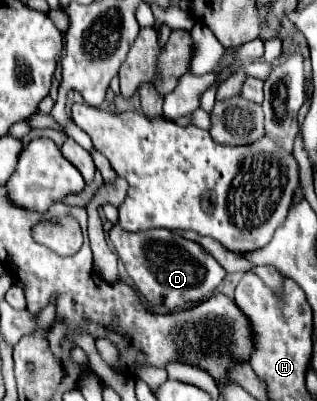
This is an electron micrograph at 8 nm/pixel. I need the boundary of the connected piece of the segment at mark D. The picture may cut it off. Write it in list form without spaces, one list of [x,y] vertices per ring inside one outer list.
[[[113,225],[109,231],[109,239],[115,245],[129,277],[133,279],[133,285],[153,305],[177,309],[185,303],[205,301],[225,277],[225,269],[209,251],[205,251],[199,243],[183,239],[169,229],[147,229],[133,233],[123,231],[119,225]]]

